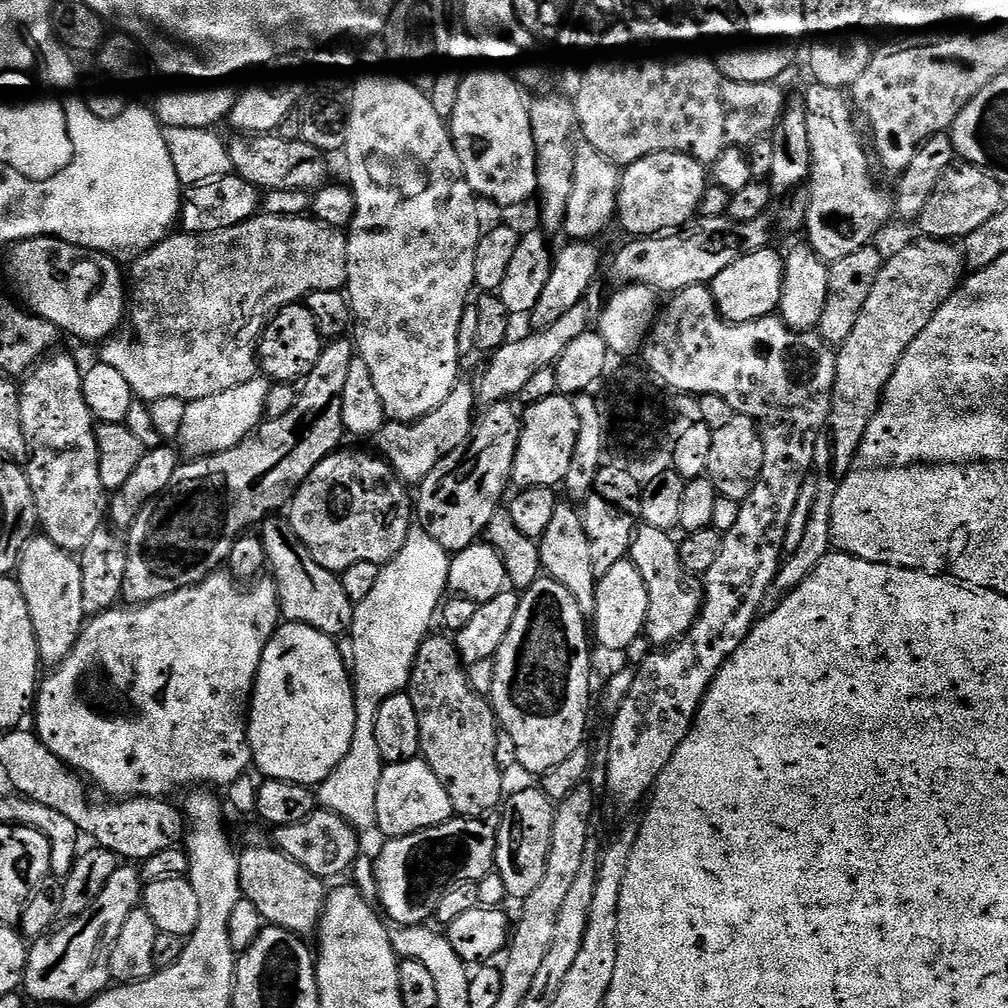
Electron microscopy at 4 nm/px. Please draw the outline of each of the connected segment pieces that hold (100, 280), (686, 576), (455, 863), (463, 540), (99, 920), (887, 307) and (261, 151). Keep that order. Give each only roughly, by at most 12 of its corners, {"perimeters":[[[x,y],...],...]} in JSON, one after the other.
{"perimeters":[[[57,236],[7,249],[8,280],[61,333],[103,342],[126,276]],[[637,527],[630,559],[648,583],[643,635],[671,646],[697,627],[706,585],[680,545]],[[453,818],[385,839],[376,892],[393,925],[493,872],[498,828]],[[489,404],[418,485],[419,527],[477,543],[510,488],[522,416]],[[118,866],[82,914],[28,949],[23,991],[80,1006],[112,980],[112,947],[141,907]],[[955,243],[885,259],[839,345],[815,471],[851,470],[886,386],[966,276]],[[236,134],[232,171],[258,189],[329,183],[329,157],[304,140]]]}

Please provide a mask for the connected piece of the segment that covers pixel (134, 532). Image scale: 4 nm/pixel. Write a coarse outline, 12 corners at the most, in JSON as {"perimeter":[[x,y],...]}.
{"perimeter":[[351,339],[294,406],[181,463],[127,529],[123,599],[194,586],[341,447]]}

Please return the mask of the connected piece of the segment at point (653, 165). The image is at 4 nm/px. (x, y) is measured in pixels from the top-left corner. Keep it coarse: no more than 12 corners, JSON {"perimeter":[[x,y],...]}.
{"perimeter":[[681,152],[623,169],[618,224],[632,238],[679,230],[710,172]]}

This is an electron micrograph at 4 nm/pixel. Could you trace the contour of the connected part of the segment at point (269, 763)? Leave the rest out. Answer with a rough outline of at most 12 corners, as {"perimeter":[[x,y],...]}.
{"perimeter":[[281,623],[258,666],[252,762],[324,784],[354,738],[333,637]]}

